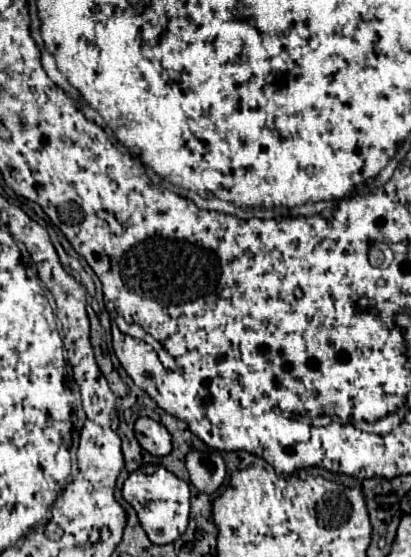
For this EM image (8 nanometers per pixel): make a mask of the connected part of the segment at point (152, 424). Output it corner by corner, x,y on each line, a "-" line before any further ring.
139,418
135,422
135,436
139,444
153,456
167,456
171,452
171,436
163,424
151,418

